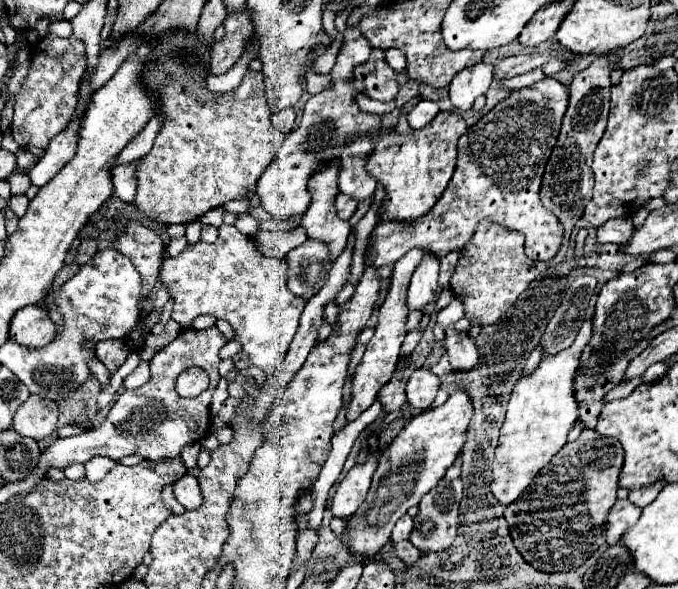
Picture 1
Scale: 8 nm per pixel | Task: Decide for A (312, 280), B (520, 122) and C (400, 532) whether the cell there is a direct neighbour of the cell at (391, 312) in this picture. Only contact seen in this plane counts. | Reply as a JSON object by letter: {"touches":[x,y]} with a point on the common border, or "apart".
{"A":"apart","B":{"touches":[407,251]},"C":"apart"}

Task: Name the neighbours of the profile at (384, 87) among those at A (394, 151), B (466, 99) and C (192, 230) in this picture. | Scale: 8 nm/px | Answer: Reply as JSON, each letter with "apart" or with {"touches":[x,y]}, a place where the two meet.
{"A":"apart","B":"apart","C":"apart"}

